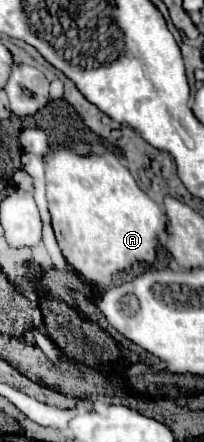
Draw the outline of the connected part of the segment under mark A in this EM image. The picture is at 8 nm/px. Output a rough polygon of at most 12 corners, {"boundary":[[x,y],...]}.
{"boundary":[[49,144],[53,230],[95,284],[155,260],[163,210],[115,154]]}

